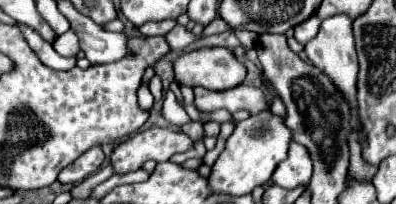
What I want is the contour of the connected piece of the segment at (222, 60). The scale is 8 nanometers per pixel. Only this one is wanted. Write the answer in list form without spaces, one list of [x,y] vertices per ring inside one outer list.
[[[202,47],[184,53],[174,61],[174,81],[186,87],[224,91],[238,87],[246,77],[246,67],[224,47]]]

